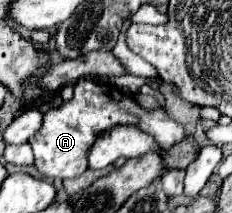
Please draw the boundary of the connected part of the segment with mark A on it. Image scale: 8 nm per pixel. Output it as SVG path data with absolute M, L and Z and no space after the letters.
M82 78L74 84L72 100L64 102L58 108L50 108L44 114L42 128L30 140L36 156L34 166L46 178L76 178L88 170L88 152L94 146L96 138L116 126L134 126L144 134L150 134L164 152L186 138L184 124L176 122L164 110L146 110L134 100L134 96L120 92L110 84L96 84L94 80Z

